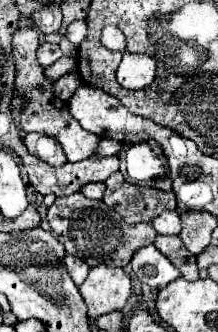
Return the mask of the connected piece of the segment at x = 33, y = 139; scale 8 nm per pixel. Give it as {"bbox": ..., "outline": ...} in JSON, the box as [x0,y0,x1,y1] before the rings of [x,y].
{"bbox":[24,133,66,167],"outline":[[[28,133],[24,137],[24,145],[28,147],[28,153],[40,157],[42,161],[46,161],[52,167],[60,167],[66,163],[66,155],[64,155],[60,143],[52,137],[46,137],[40,133]]]}

